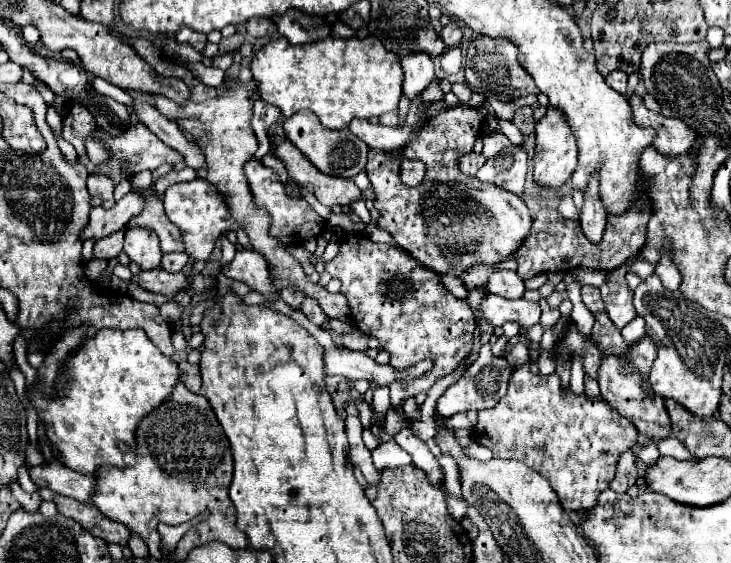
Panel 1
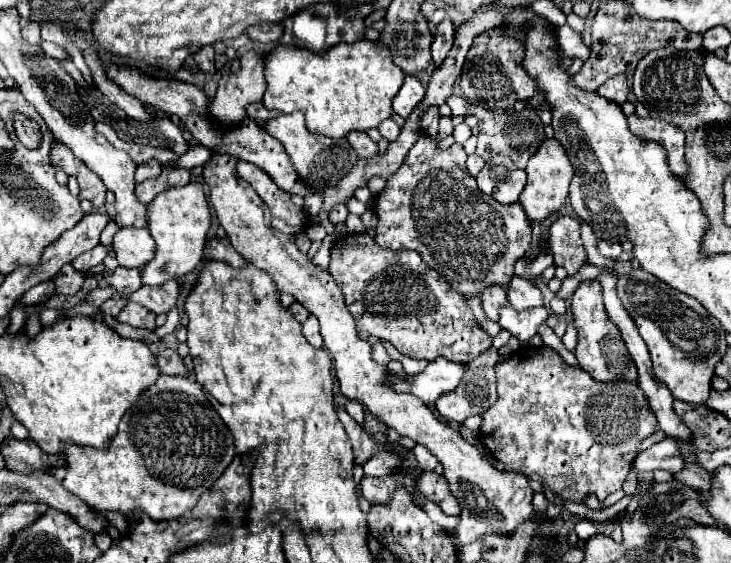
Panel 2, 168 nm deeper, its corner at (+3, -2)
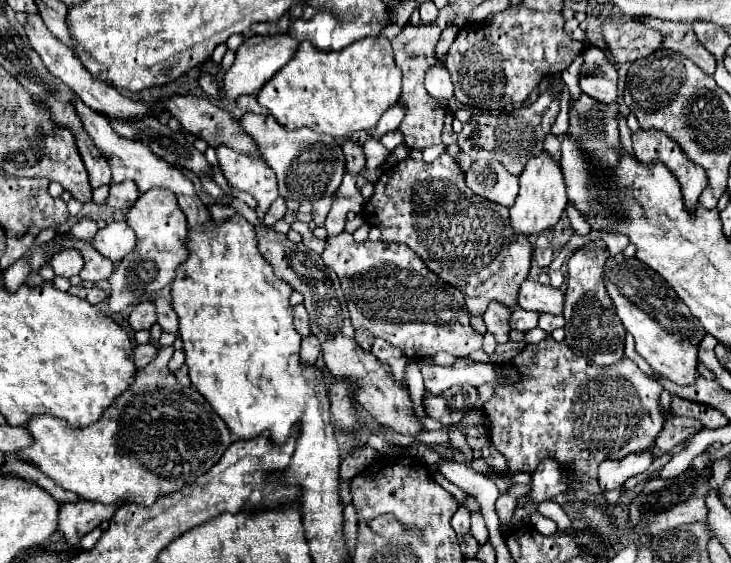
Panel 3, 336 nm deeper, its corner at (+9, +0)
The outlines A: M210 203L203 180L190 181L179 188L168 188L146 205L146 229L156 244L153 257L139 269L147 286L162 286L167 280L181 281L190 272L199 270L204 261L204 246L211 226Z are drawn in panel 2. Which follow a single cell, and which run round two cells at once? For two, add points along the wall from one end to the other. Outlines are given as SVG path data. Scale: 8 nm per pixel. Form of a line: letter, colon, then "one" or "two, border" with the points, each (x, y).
A: one

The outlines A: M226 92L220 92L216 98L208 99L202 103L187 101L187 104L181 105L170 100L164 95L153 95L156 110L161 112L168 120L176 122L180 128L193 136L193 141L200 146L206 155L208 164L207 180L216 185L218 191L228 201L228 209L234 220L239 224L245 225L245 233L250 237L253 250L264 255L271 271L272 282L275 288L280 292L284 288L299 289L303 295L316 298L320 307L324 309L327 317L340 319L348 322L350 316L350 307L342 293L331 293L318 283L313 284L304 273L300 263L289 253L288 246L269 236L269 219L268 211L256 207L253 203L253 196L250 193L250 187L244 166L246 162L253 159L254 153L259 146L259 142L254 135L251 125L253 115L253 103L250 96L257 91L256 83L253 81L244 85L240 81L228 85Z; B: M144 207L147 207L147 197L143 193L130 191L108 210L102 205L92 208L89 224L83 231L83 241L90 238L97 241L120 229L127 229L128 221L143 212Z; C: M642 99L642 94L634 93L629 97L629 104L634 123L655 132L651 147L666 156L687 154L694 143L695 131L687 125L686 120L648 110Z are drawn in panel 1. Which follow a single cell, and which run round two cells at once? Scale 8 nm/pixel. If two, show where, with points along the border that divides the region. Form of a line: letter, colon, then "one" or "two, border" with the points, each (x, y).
A: one
B: one
C: one

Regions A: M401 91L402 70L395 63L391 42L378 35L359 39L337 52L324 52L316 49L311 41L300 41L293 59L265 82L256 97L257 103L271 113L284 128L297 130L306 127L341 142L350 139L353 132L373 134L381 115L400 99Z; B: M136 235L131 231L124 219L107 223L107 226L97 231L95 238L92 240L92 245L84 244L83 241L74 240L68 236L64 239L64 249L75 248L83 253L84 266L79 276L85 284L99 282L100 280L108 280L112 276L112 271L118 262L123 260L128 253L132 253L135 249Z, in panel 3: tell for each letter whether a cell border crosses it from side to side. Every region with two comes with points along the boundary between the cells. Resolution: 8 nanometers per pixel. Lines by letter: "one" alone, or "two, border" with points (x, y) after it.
A: one
B: two, border (92, 245), (96, 251), (104, 255), (114, 265)

